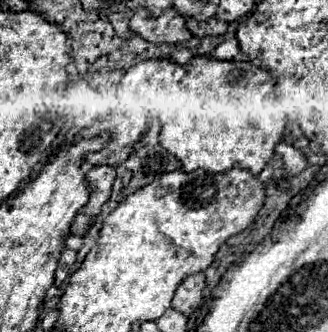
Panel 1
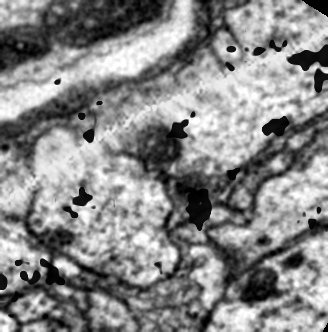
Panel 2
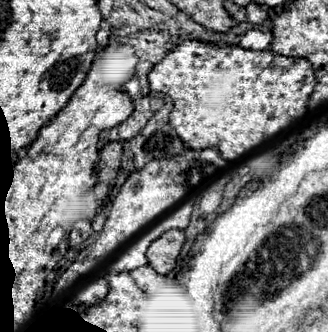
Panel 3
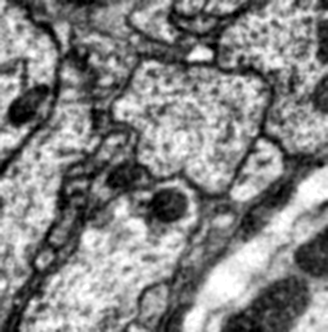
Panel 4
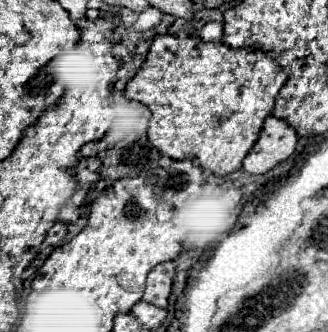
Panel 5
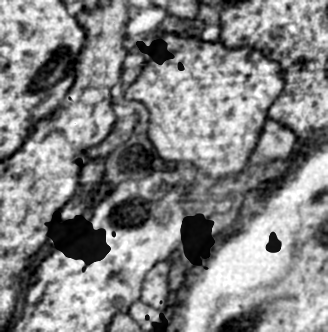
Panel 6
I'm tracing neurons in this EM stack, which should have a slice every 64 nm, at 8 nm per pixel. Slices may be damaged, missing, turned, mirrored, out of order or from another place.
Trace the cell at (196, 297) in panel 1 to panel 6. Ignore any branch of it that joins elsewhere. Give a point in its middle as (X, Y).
(156, 288)

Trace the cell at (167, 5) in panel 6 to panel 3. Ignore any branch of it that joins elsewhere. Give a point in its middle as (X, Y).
(202, 1)

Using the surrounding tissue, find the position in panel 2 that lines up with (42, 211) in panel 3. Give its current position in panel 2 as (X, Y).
(325, 173)

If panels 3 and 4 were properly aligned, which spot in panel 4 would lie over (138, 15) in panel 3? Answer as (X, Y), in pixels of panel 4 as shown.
(93, 46)

